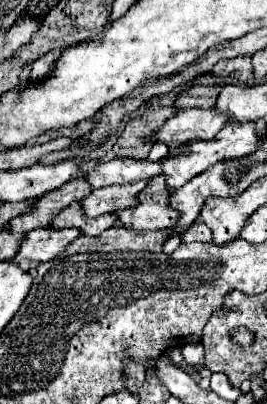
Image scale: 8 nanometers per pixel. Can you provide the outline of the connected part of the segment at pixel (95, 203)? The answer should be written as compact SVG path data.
M140 180L126 186L104 186L100 190L92 190L92 194L82 200L84 212L88 216L100 216L104 212L120 210L120 206L134 206L136 194L140 194L146 184L148 180Z

